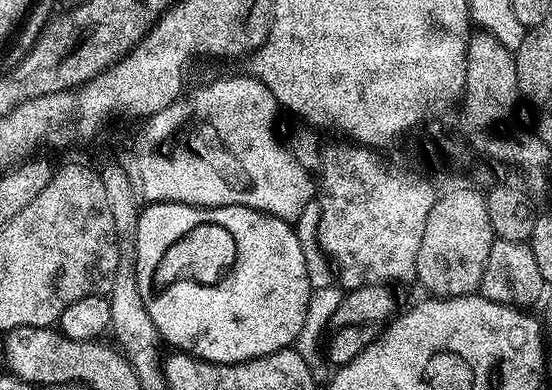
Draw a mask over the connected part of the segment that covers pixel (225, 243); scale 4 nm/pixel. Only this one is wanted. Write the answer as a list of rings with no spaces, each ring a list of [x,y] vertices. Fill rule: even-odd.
[[[173,201],[148,203],[140,210],[140,218],[136,224],[136,278],[138,291],[142,291],[142,299],[146,311],[150,311],[150,319],[154,319],[154,327],[158,327],[161,342],[165,346],[173,345],[173,350],[188,353],[203,361],[212,361],[216,365],[233,365],[250,359],[258,359],[262,355],[270,355],[279,349],[295,346],[296,336],[304,329],[304,320],[308,317],[308,304],[312,301],[312,281],[308,278],[308,257],[304,254],[304,245],[293,226],[280,217],[263,213],[250,207],[214,207],[206,209],[199,205],[184,205]],[[224,249],[233,249],[232,266],[224,277]]]

